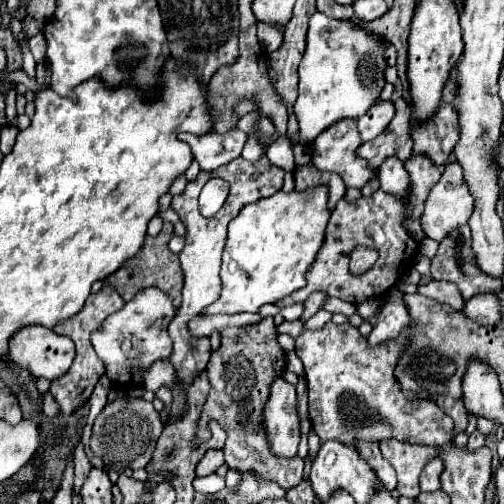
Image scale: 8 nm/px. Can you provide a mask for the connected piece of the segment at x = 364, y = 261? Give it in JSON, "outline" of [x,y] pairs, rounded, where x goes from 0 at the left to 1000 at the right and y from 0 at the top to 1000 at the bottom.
{"outline":[[[702,490],[698,502],[694,502],[694,542],[698,546],[718,546],[726,542],[730,534],[742,530],[750,514],[750,498],[742,494],[730,494],[730,490]]]}

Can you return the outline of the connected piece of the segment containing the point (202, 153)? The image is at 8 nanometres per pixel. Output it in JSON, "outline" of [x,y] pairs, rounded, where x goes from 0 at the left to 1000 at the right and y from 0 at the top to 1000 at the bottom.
{"outline":[[[452,260],[444,268],[437,264],[405,264],[405,268],[357,264],[353,276],[377,288],[381,308],[397,323],[401,339],[425,339],[464,319],[468,312],[476,312],[480,292],[492,272],[480,260]]]}

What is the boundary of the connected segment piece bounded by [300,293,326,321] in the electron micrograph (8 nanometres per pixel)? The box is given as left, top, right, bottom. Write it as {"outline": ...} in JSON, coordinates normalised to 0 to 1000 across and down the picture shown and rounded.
{"outline":[[[623,581],[623,585],[615,585],[611,593],[607,593],[607,601],[603,601],[603,625],[595,629],[599,637],[611,637],[627,617],[635,617],[639,613],[639,601],[647,597],[647,585],[639,585],[639,581]]]}

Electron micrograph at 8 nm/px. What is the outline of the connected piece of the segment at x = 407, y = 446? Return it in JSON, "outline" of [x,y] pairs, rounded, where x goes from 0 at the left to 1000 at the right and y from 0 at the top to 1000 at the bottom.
{"outline":[[[762,871],[754,879],[754,895],[762,911],[786,931],[790,938],[790,978],[802,986],[825,986],[833,978],[829,946],[849,915],[869,907],[865,887],[817,883],[806,875]]]}

